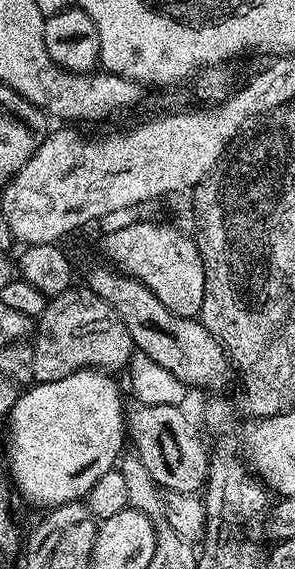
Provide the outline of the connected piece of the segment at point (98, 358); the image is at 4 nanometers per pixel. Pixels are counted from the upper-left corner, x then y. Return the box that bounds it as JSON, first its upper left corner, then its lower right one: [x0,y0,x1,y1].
[32,286,136,384]

